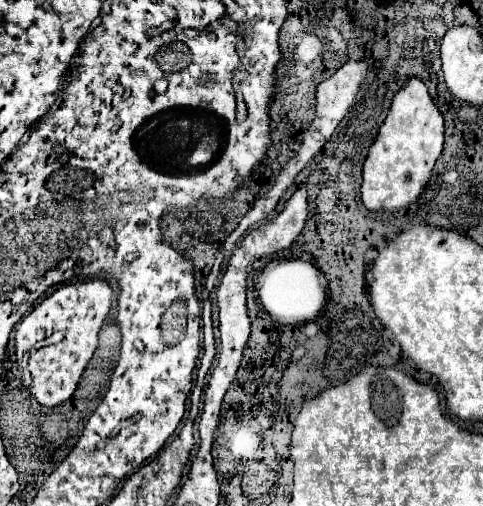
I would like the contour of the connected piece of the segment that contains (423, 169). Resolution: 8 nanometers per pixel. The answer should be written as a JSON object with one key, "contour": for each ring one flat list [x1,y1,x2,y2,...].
{"contour":[[410,76,404,86,394,94,388,116,384,120,384,124,378,128,378,134,368,150,368,156,364,160,364,168,362,168,362,186,360,186,360,198,362,204,368,210,398,210,404,208,406,204,414,202,420,192,426,188,428,180,430,180,430,172,434,168,436,158,442,152,442,144,444,144,444,120,442,114,438,112,436,104,432,102,426,84,416,78]]}

